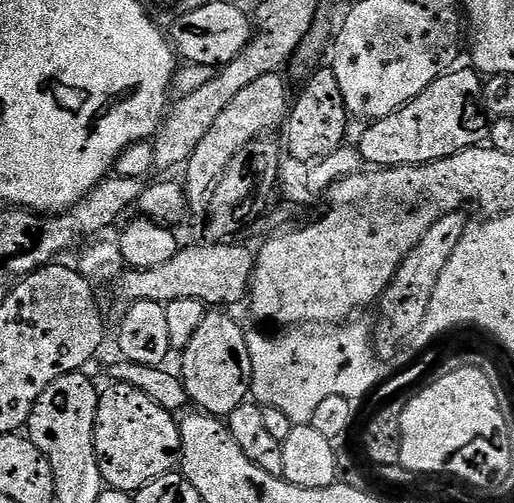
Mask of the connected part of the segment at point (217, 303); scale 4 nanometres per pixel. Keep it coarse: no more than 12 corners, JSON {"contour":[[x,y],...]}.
{"contour":[[236,241],[181,246],[166,265],[125,270],[129,304],[249,298],[257,252]]}

